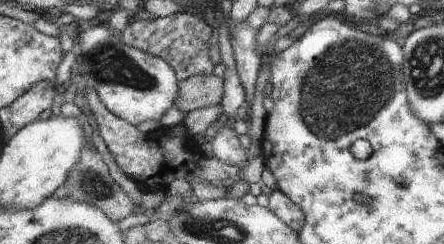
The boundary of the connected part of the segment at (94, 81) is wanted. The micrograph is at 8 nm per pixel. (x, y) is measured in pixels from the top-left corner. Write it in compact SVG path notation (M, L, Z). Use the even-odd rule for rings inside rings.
M98 25L77 32L75 66L85 87L93 88L116 116L134 126L146 120L158 121L179 97L179 78L163 58L127 45L121 33Z

